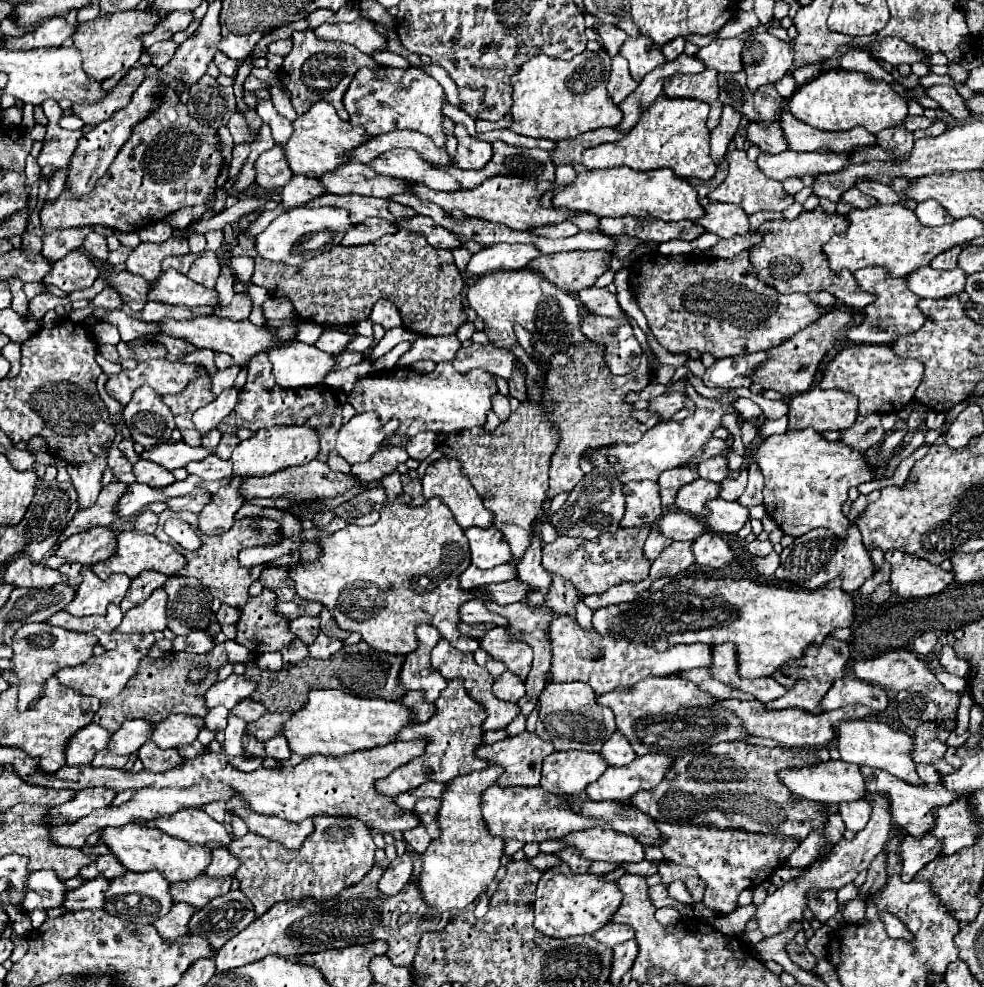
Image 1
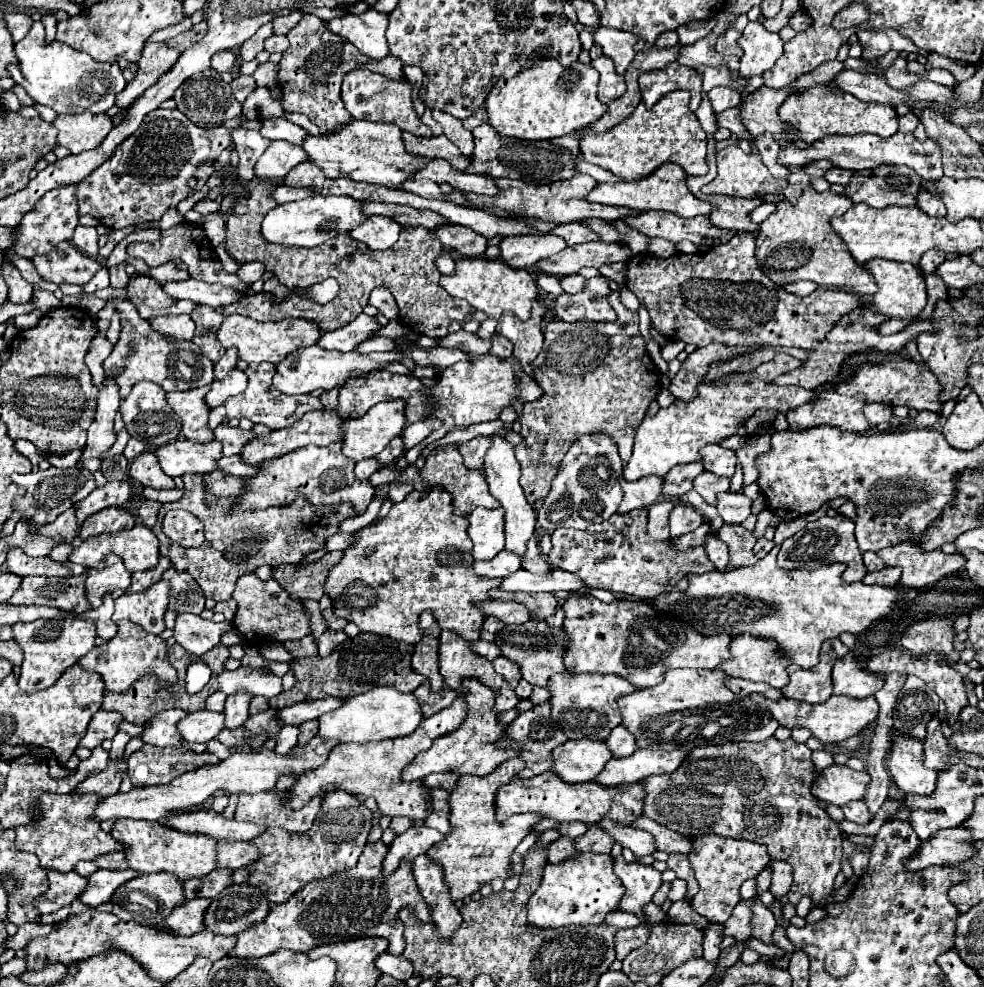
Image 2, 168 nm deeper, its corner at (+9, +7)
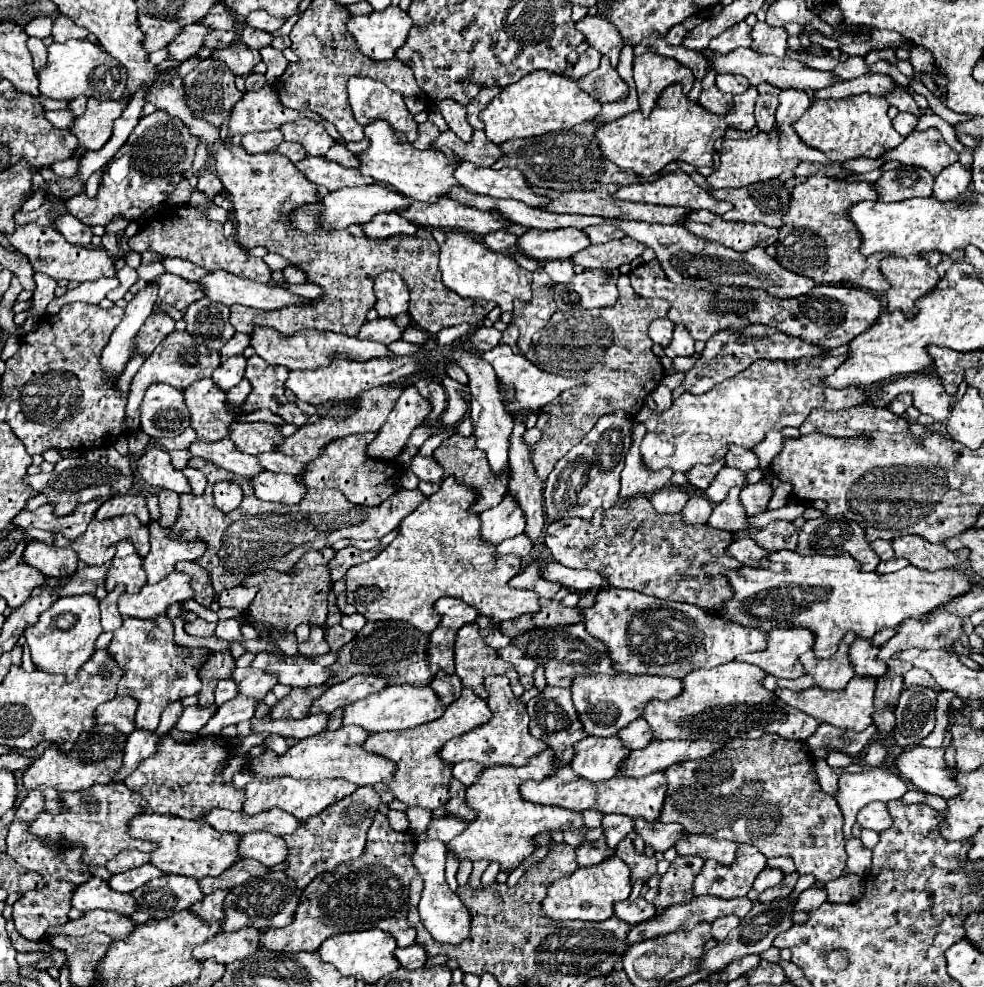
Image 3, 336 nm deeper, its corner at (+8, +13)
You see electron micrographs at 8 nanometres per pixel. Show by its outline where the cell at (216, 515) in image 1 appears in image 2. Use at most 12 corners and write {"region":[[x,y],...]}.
{"region":[[340,441],[308,445],[248,477],[234,511],[352,503],[376,491],[354,475]]}

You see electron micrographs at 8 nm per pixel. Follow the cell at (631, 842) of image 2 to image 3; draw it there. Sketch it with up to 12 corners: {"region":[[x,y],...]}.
{"region":[[635,821],[635,833],[655,851],[685,835],[683,825]]}

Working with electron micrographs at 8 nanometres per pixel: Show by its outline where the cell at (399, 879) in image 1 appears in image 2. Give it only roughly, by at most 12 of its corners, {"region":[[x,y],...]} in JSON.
{"region":[[428,827],[398,835],[384,859],[390,875],[400,861],[416,859],[444,835]]}

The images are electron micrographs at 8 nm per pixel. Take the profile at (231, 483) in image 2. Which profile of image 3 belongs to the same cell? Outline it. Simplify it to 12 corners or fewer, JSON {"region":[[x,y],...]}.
{"region":[[271,471],[251,477],[255,497],[299,503],[305,485]]}

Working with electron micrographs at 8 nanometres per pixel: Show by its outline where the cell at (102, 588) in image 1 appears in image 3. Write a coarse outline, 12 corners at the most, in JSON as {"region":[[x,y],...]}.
{"region":[[129,541],[115,545],[117,553],[105,575],[111,591],[123,583],[125,593],[145,585],[141,557]]}

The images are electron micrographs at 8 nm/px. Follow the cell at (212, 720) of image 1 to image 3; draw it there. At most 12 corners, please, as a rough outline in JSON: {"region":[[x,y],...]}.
{"region":[[233,679],[219,681],[215,705],[223,705],[237,697]]}

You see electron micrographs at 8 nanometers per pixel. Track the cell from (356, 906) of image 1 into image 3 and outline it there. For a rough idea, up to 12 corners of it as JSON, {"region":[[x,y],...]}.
{"region":[[375,815],[359,859],[317,875],[261,949],[317,951],[381,929],[399,947],[417,875],[409,833]]}

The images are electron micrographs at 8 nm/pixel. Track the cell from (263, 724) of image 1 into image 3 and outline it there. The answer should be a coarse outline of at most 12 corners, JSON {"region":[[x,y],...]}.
{"region":[[371,675],[329,687],[309,713],[339,707],[381,691],[387,683]]}

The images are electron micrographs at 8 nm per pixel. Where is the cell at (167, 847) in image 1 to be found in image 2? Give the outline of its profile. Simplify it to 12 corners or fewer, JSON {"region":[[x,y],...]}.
{"region":[[118,819],[112,837],[140,873],[216,869],[216,839],[160,821]]}

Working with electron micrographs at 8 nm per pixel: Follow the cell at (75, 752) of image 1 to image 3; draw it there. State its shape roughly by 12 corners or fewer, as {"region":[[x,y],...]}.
{"region":[[115,697],[97,707],[95,725],[135,729],[137,699]]}

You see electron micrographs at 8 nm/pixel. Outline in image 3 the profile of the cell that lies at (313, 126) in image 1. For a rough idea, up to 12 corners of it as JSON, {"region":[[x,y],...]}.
{"region":[[387,121],[365,125],[361,175],[415,201],[449,193],[455,163]]}

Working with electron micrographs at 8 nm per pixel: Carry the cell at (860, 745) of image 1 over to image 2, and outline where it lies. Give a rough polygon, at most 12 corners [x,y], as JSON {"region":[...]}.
{"region":[[892,735],[888,767],[904,793],[930,795],[924,743]]}

